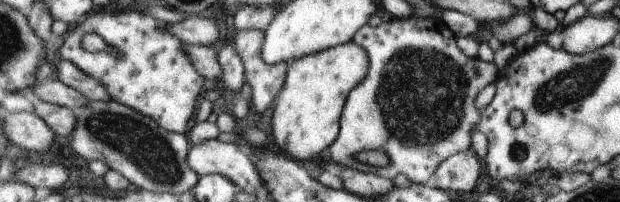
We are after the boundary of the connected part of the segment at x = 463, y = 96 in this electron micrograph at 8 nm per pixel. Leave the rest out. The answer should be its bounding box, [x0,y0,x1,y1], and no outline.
[331,16,501,184]

